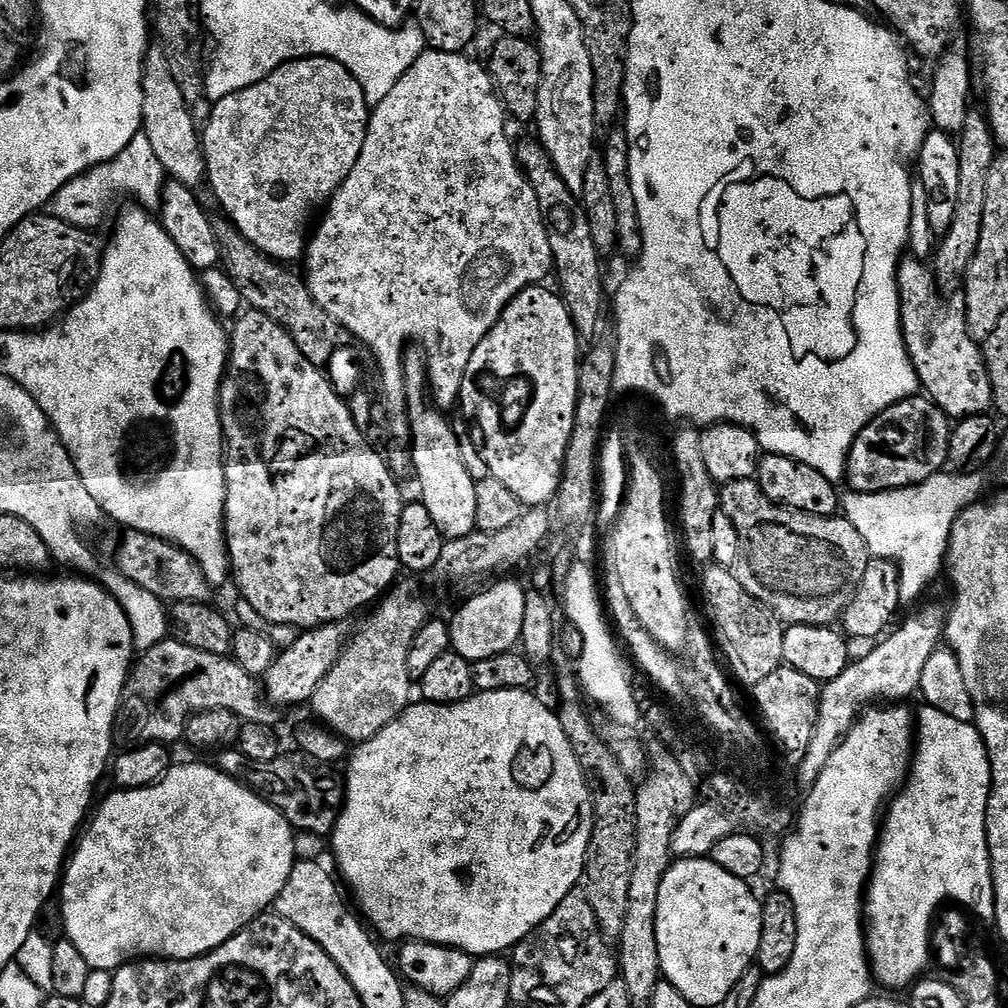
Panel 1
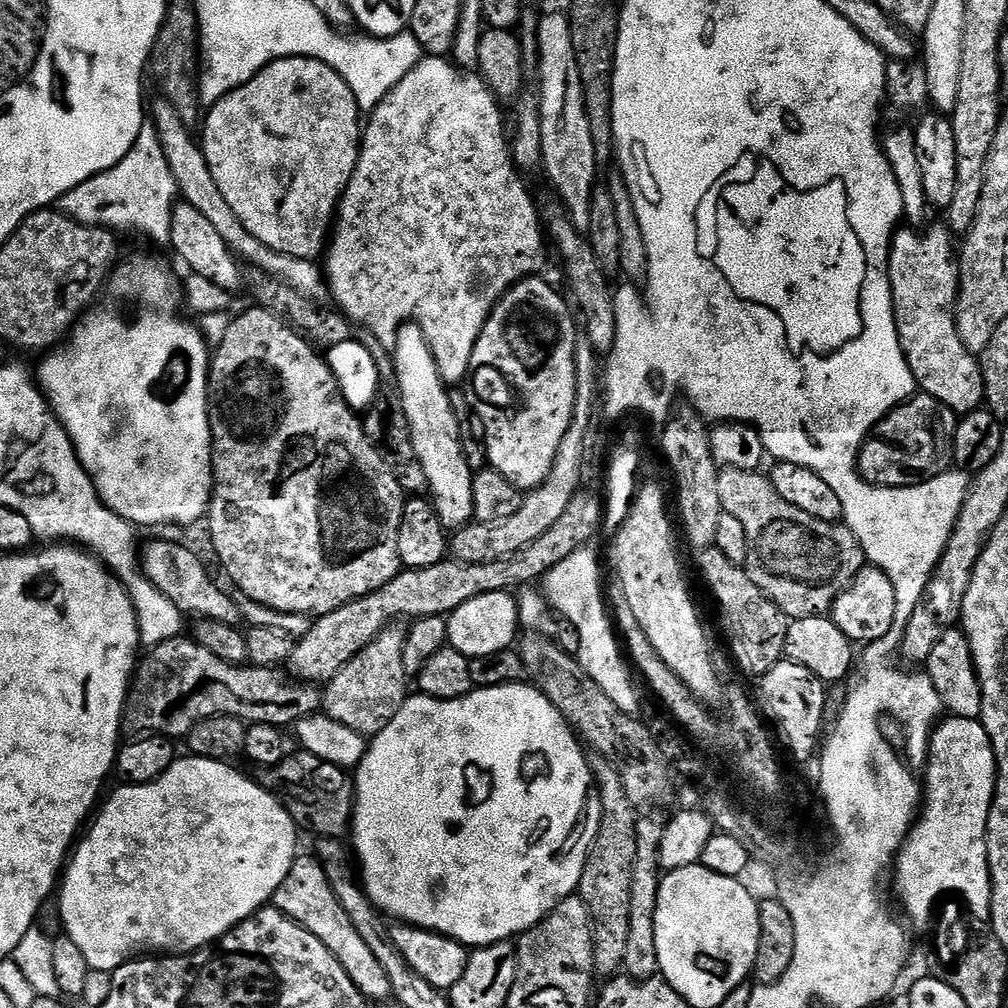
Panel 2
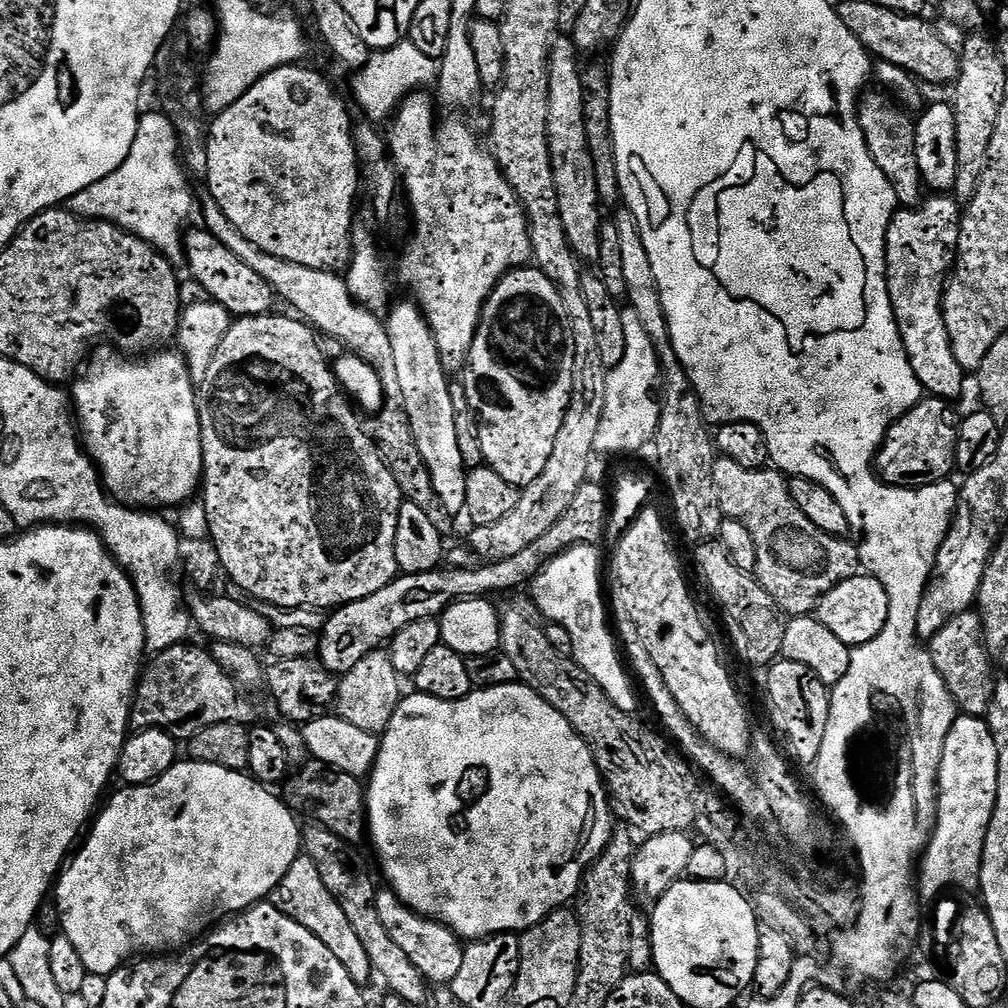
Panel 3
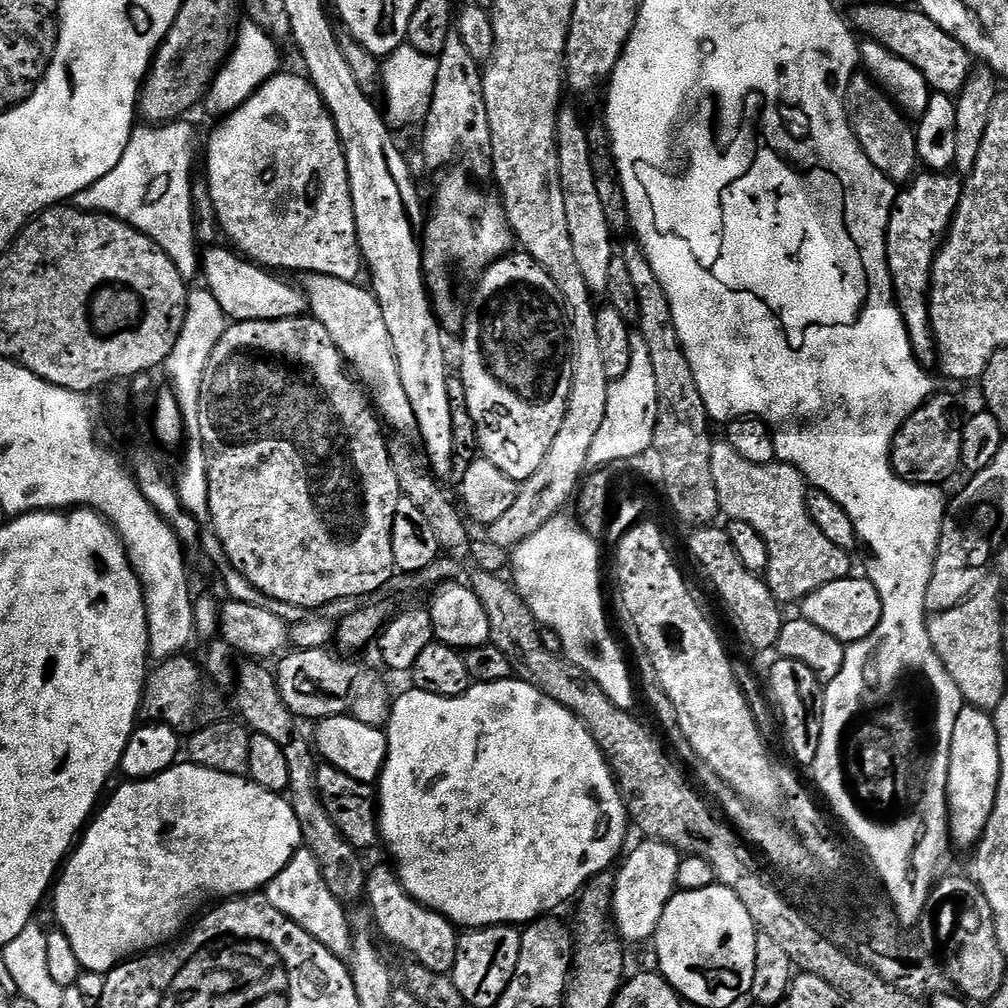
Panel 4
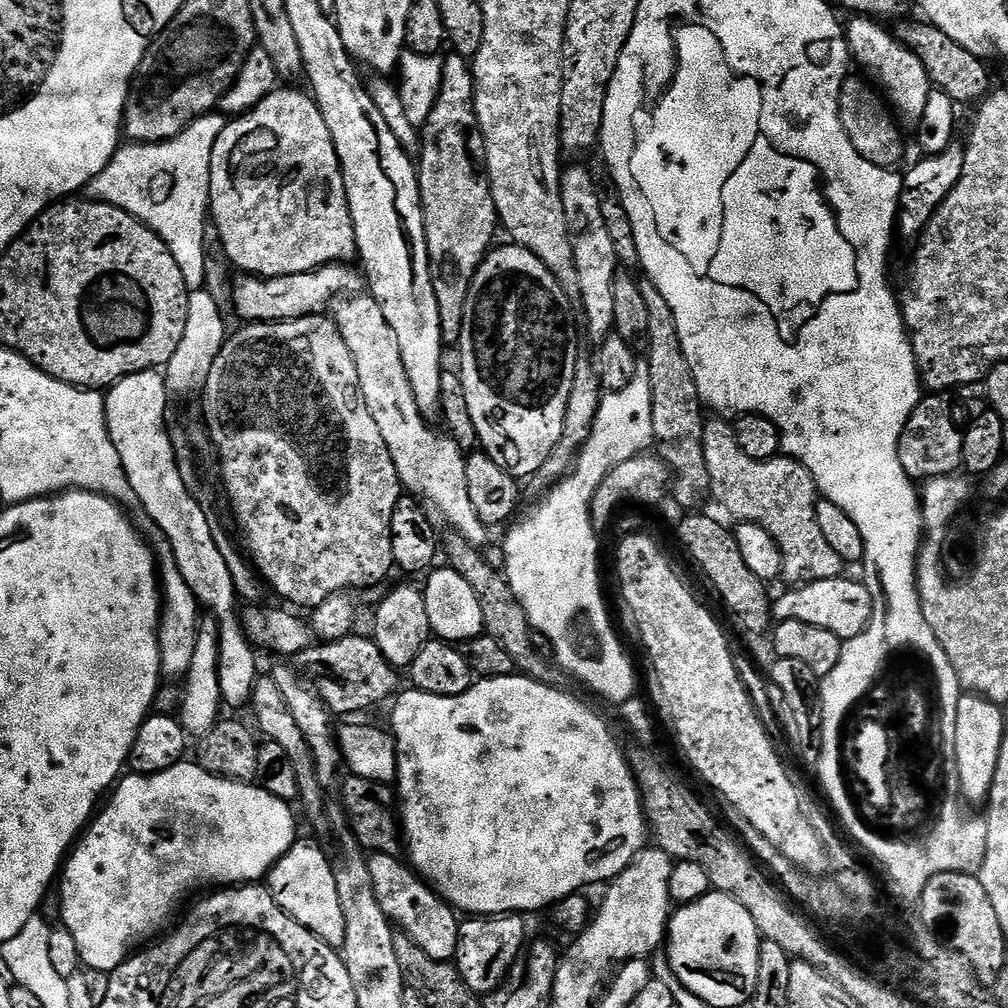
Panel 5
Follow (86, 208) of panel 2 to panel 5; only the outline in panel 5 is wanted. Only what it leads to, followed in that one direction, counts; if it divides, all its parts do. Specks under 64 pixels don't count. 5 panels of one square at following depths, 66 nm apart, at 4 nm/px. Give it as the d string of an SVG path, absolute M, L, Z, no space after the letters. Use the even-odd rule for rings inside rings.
M209 114L198 117L182 134L173 140L164 140L160 144L125 143L116 149L112 161L88 183L86 196L89 200L97 200L110 206L118 206L118 210L126 210L134 218L138 218L147 228L154 230L162 242L174 254L174 262L182 270L182 278L186 278L189 290L203 289L208 265L205 251L202 250L204 225L210 220L210 162L214 142L224 130L226 120L223 115Z

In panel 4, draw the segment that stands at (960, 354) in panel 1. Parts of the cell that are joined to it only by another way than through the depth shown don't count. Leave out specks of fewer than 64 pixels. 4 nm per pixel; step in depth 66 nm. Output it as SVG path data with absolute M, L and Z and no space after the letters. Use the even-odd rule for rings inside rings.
M924 170L909 180L897 195L886 230L886 258L892 290L896 293L896 304L904 319L914 354L921 362L928 362L934 356L932 311L928 308L932 291L932 264L948 235L948 227L952 224L960 205L960 195L964 192L961 177L952 175L951 171Z

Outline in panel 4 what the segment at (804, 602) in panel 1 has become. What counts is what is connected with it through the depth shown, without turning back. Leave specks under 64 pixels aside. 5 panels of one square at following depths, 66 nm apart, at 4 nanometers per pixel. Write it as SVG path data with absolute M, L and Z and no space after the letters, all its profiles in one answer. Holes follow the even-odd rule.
M720 438L713 443L710 450L710 474L714 474L714 486L718 490L720 499L720 510L729 521L750 522L758 534L762 534L762 542L766 542L766 550L770 554L770 562L766 579L768 589L775 594L781 605L795 605L797 602L805 600L814 590L826 586L830 582L849 579L852 568L852 560L849 549L834 546L822 530L810 518L808 513L809 485L806 483L804 473L798 471L792 464L783 462L773 462L771 464L755 464L746 462L734 446L730 446L727 439Z

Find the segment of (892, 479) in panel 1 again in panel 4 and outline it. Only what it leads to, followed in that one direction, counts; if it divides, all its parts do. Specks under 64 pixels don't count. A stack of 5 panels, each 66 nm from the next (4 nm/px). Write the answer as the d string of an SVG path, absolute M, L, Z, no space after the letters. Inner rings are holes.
M933 395L896 432L892 440L892 469L907 484L927 484L940 486L962 465L961 425L952 417L952 400L948 396Z

